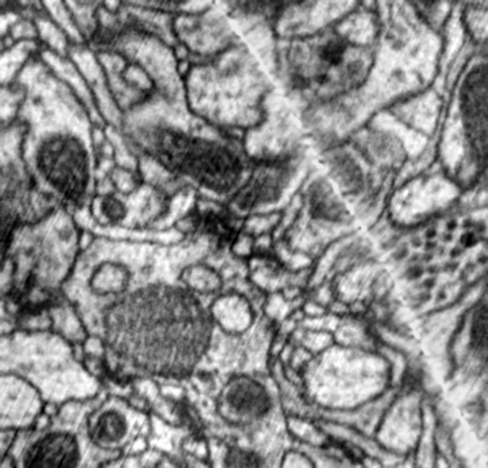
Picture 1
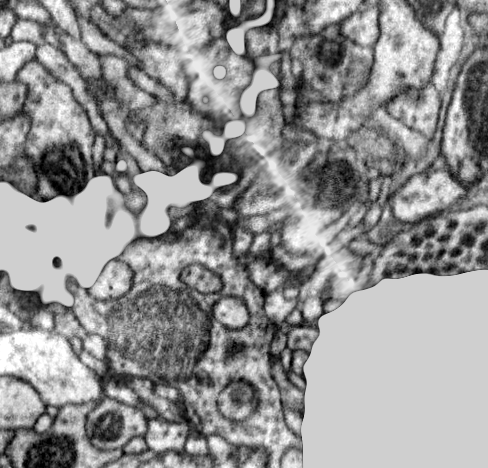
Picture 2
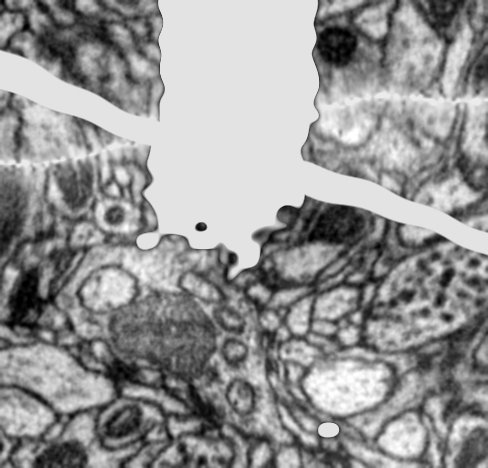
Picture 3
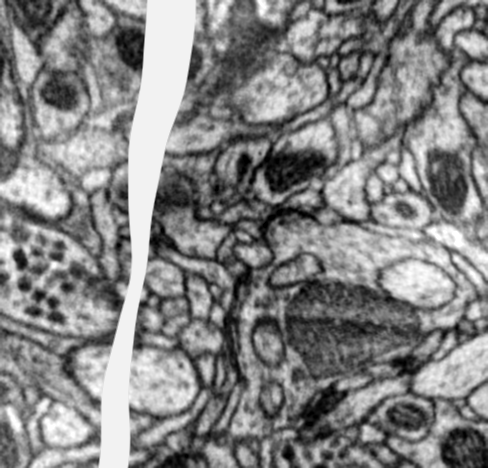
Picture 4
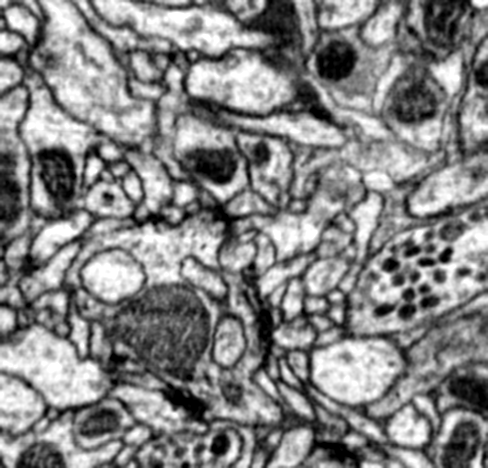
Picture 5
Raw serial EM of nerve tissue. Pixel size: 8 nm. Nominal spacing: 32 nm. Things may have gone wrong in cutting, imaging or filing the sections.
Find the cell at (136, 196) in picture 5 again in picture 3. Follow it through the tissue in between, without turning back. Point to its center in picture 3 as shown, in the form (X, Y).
(139, 183)

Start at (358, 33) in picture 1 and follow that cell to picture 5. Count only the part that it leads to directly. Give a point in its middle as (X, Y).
(380, 30)

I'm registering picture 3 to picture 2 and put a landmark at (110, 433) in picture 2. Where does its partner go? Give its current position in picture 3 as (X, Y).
(128, 428)

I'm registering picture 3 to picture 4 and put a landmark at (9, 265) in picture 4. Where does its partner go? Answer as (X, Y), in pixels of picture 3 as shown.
(456, 284)

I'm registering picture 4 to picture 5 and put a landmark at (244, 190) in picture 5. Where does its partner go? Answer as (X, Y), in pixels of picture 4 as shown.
(254, 197)

